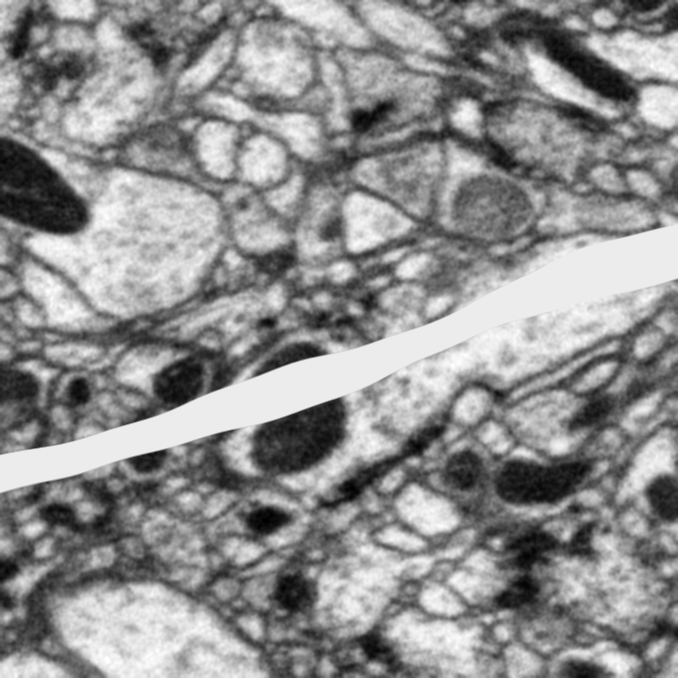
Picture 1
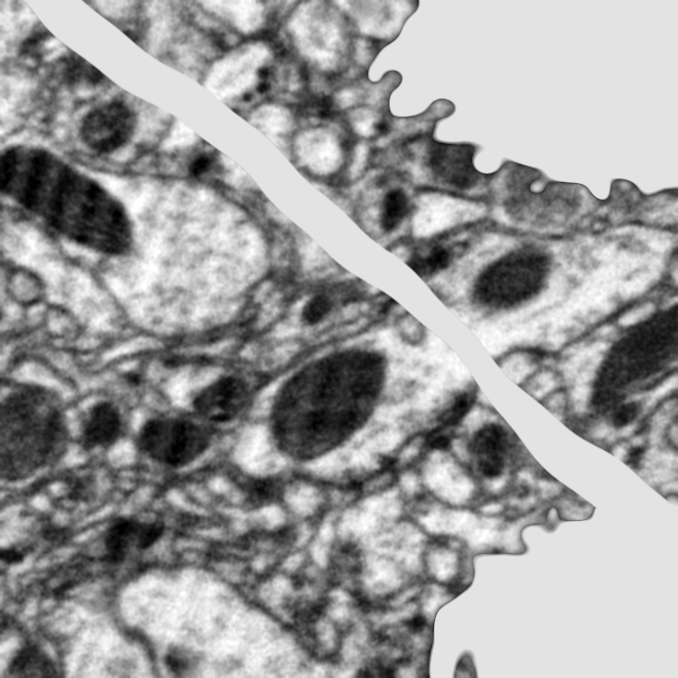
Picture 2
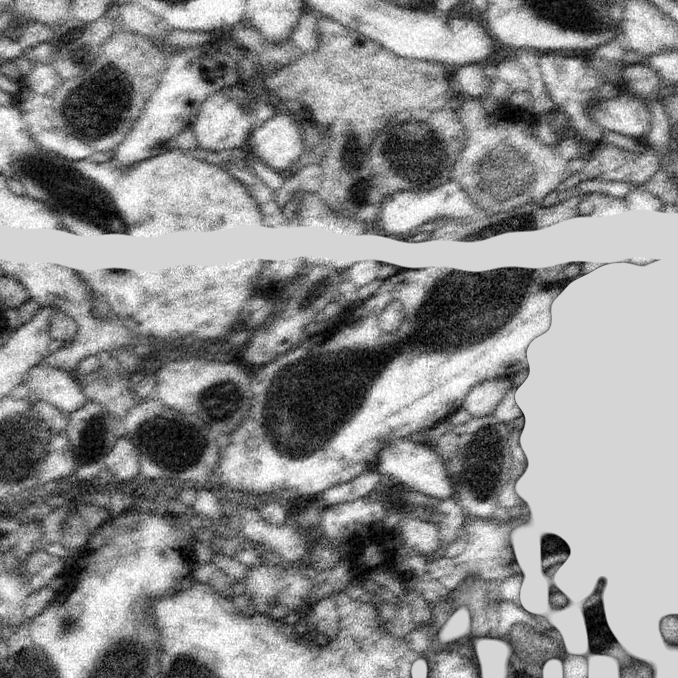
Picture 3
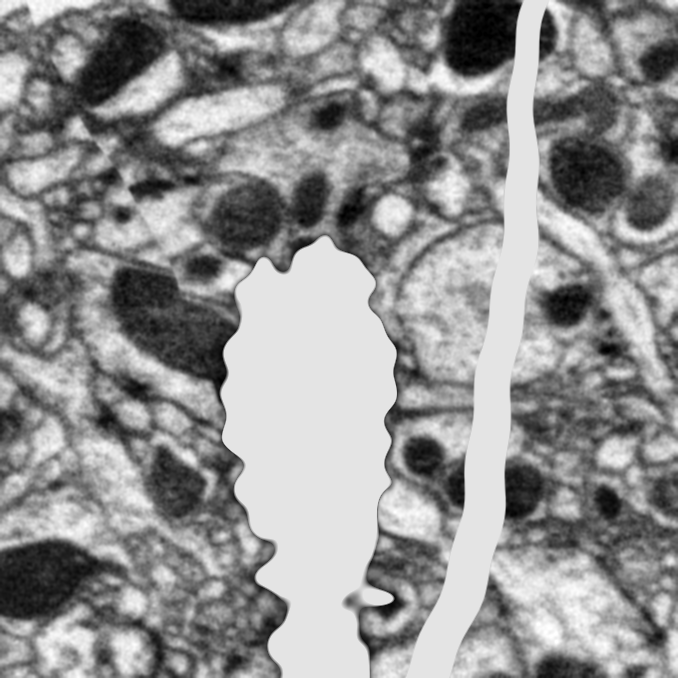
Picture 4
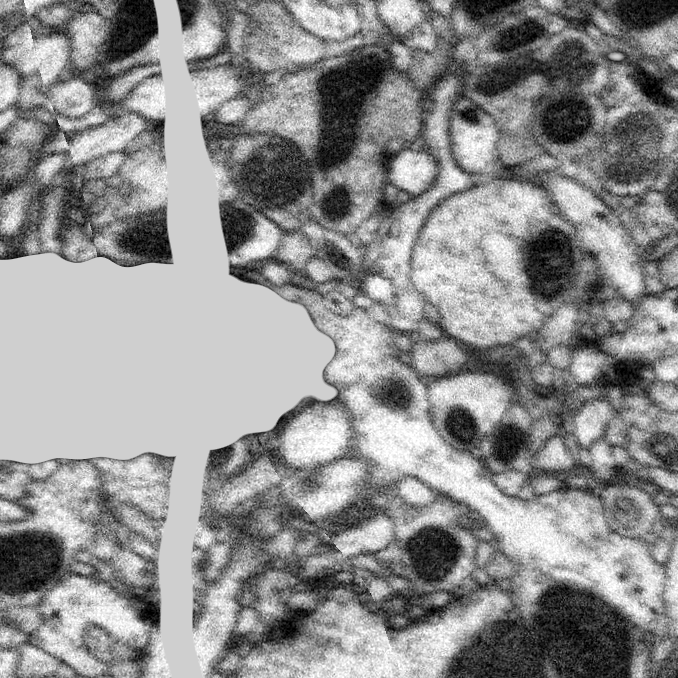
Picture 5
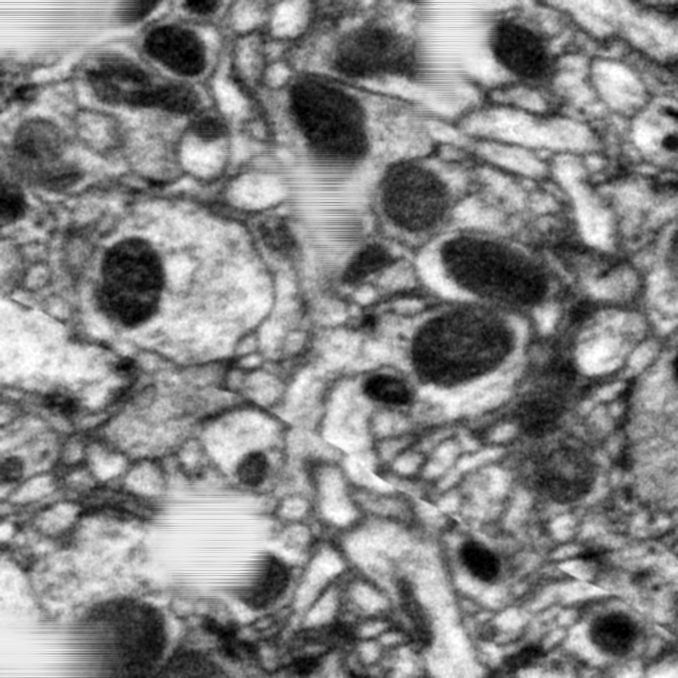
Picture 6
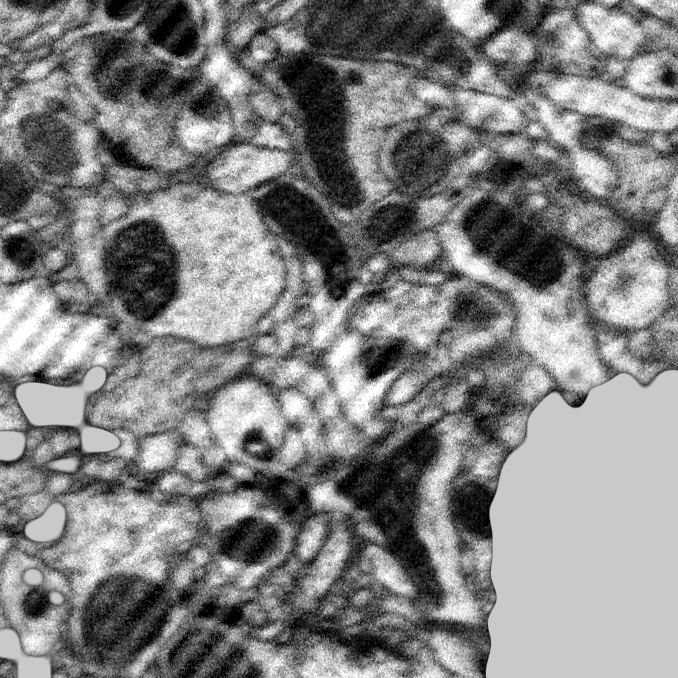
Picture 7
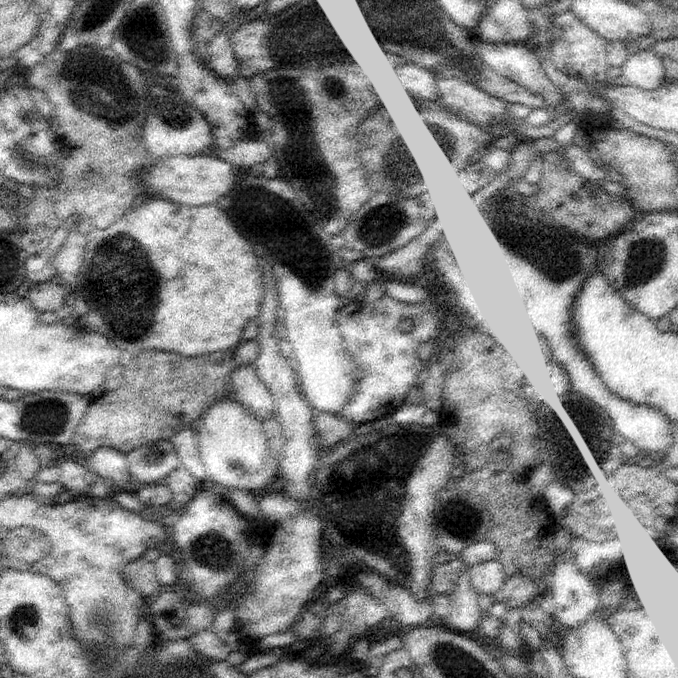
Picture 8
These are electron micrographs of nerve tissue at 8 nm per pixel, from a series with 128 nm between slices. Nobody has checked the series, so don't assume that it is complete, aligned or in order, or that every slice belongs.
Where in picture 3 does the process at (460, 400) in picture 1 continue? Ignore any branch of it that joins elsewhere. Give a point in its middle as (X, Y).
(483, 401)

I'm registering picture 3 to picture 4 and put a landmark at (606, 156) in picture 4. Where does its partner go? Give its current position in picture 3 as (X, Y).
(79, 90)

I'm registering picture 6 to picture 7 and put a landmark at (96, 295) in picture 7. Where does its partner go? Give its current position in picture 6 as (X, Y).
(79, 310)

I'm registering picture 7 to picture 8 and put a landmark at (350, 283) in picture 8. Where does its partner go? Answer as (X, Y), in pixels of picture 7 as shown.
(367, 274)

